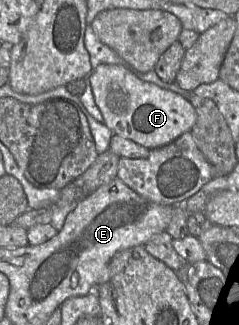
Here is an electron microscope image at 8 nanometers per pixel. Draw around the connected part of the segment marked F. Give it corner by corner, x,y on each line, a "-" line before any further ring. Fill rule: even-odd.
101,64
91,74
95,102
104,123
114,132
148,149
155,149
191,131
197,120
195,107
182,95
143,81
122,65

